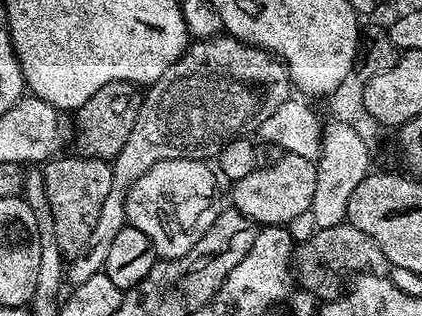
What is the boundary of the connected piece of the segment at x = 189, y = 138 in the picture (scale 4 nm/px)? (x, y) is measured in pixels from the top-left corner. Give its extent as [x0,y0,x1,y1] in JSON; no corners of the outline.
[66,37,290,285]

